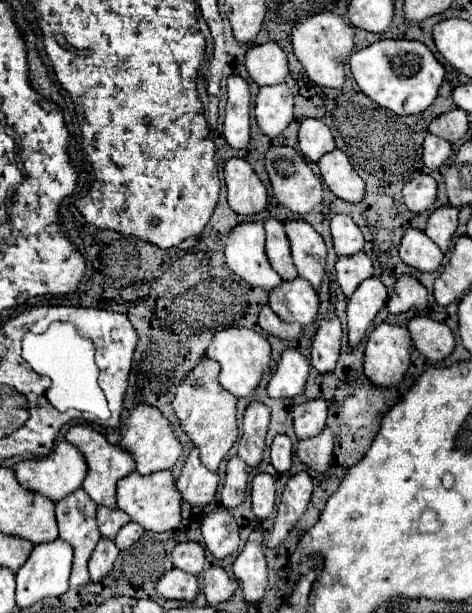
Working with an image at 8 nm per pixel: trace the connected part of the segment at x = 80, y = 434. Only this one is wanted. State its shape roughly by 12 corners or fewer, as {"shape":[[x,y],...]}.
{"shape":[[73,425],[65,439],[87,459],[83,489],[115,509],[117,481],[133,455],[107,443],[91,425]]}

